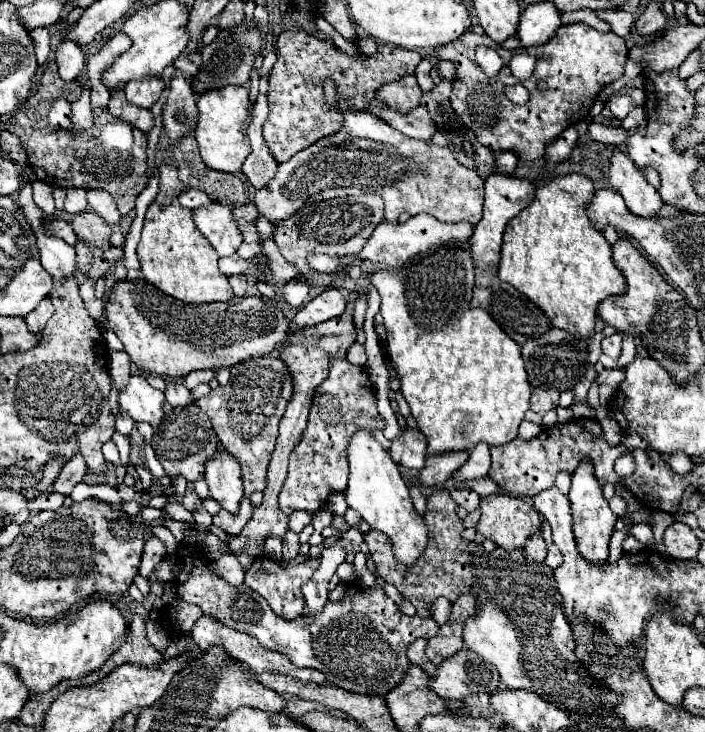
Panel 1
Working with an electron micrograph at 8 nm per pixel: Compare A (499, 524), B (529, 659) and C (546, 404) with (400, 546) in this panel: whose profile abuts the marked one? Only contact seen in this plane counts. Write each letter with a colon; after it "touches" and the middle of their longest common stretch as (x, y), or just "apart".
A: apart
B: touches (392, 544)
C: apart

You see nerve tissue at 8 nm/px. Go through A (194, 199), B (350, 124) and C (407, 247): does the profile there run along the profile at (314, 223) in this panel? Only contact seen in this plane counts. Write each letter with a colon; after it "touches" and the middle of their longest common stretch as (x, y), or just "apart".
A: apart
B: touches (337, 197)
C: touches (369, 237)

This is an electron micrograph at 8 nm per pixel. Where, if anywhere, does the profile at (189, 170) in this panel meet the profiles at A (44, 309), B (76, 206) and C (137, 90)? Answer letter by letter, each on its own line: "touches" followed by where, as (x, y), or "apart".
A: apart
B: apart
C: apart

